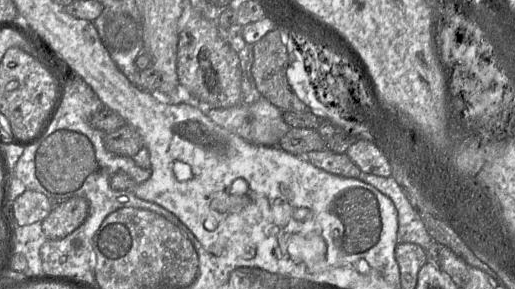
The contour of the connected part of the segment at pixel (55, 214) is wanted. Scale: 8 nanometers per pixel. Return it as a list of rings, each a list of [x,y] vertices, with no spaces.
[[[79,196],[55,204],[49,215],[41,222],[48,240],[61,239],[76,230],[87,218],[89,203]]]

